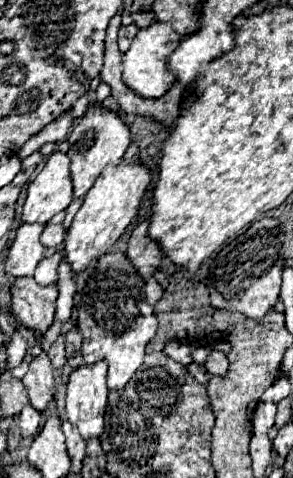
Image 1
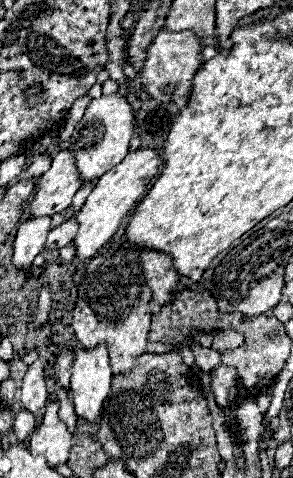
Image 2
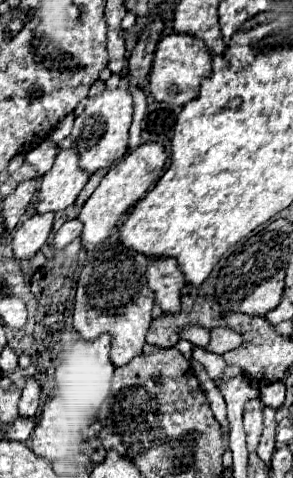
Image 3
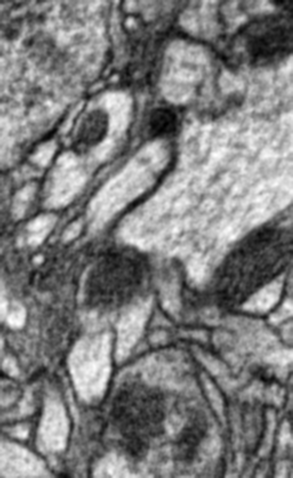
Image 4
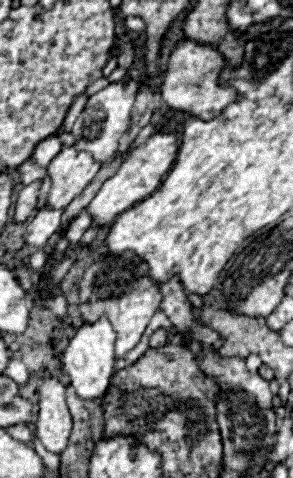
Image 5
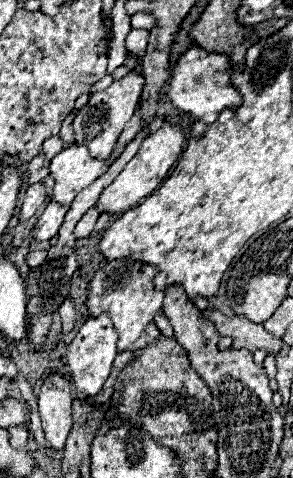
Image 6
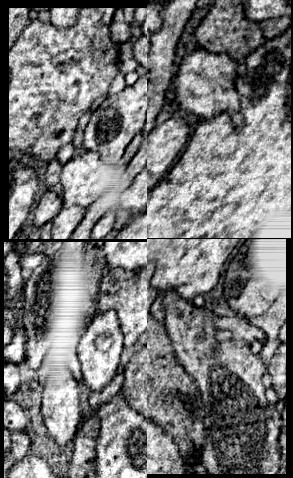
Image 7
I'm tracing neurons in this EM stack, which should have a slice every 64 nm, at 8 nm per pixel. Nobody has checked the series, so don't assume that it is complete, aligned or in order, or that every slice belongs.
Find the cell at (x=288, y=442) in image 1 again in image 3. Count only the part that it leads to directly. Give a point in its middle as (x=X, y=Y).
(x=282, y=462)

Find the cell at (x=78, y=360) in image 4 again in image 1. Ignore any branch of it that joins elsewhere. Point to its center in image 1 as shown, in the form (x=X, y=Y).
(x=87, y=390)

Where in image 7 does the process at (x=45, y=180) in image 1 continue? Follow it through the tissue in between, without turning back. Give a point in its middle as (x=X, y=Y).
(x=85, y=178)

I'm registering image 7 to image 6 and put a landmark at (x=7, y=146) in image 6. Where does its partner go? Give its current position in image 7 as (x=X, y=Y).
(x=16, y=153)

